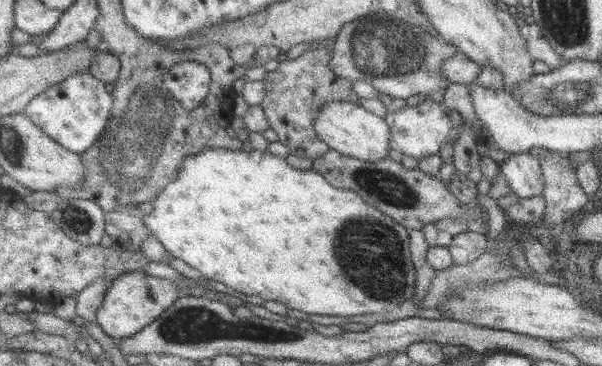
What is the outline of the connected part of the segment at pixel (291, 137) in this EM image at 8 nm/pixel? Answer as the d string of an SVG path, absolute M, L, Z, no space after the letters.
M319 45L316 49L307 49L294 59L286 58L279 61L278 67L269 71L262 79L264 96L259 105L269 125L272 125L272 129L277 133L277 141L282 143L292 155L310 159L320 157L329 147L320 141L311 125L318 108L329 101L356 104L359 98L352 92L352 83L349 80L334 75L334 72L328 69L327 63L331 53L330 46L323 48L323 45Z

